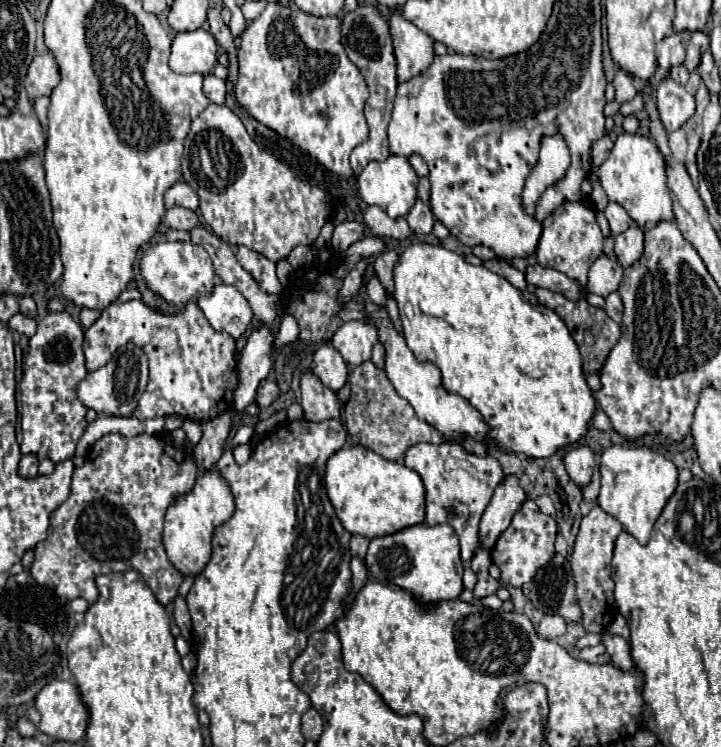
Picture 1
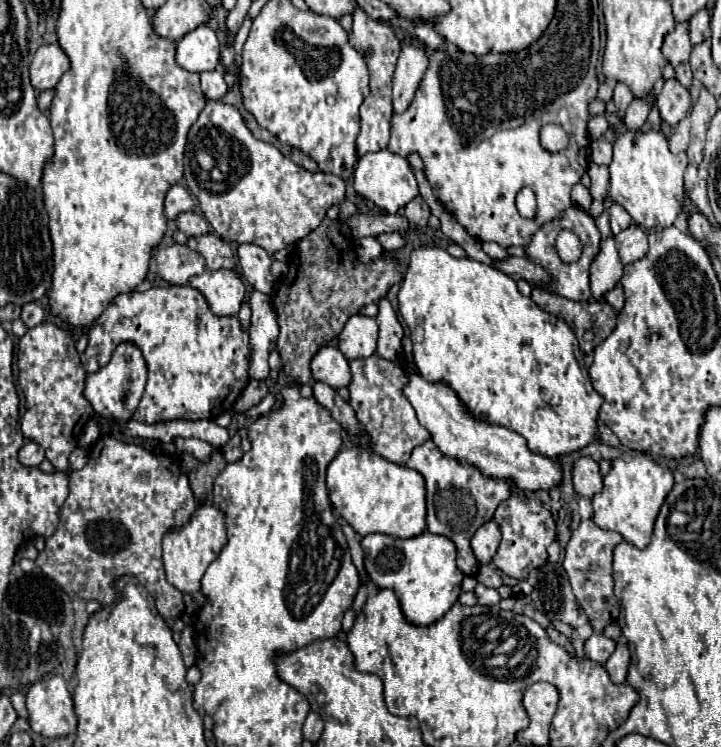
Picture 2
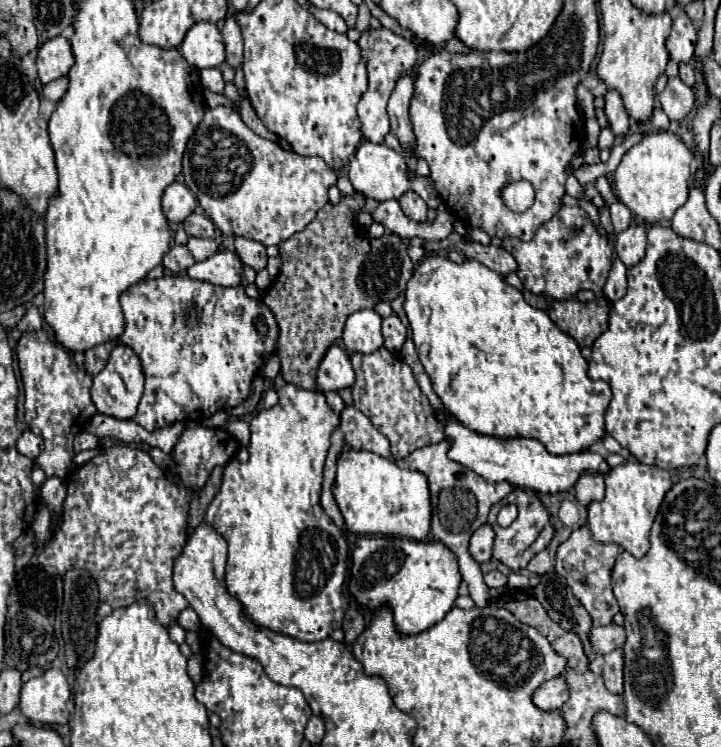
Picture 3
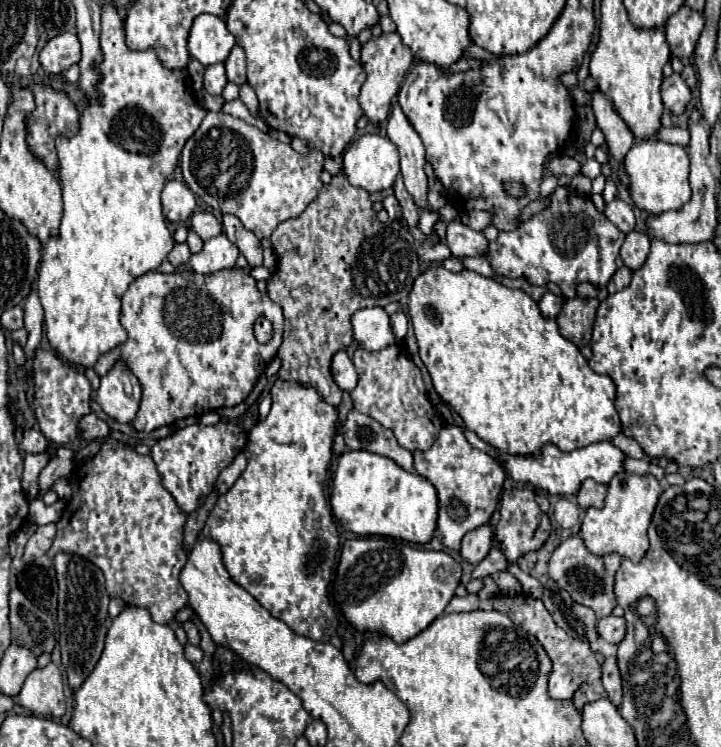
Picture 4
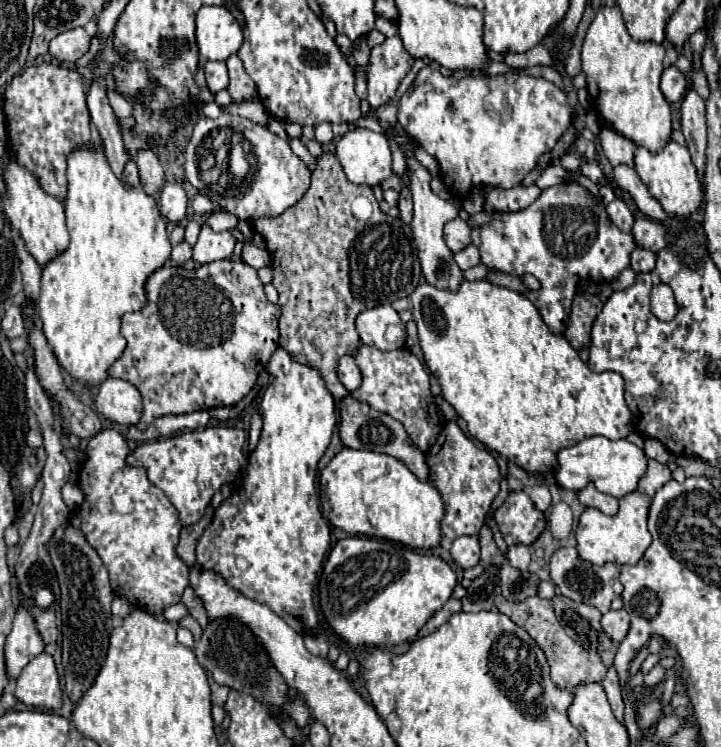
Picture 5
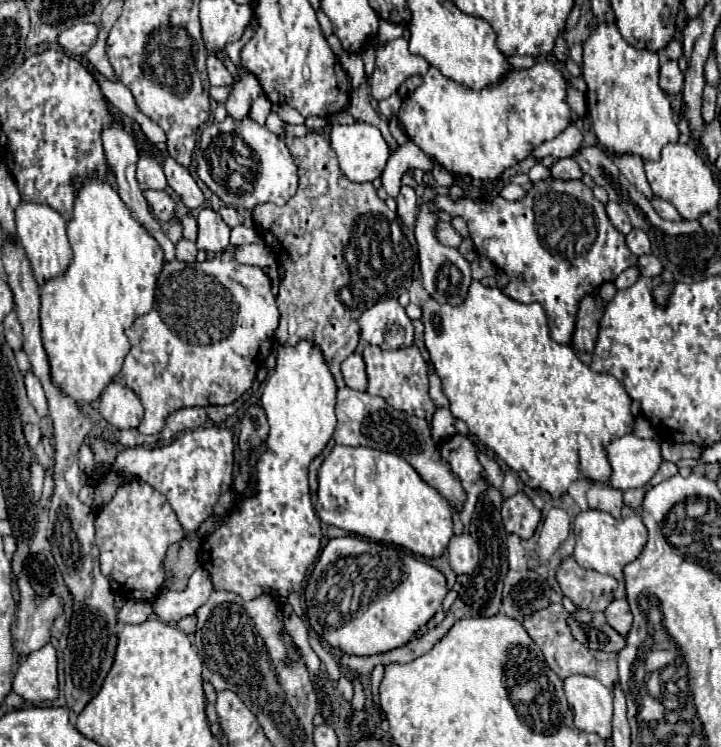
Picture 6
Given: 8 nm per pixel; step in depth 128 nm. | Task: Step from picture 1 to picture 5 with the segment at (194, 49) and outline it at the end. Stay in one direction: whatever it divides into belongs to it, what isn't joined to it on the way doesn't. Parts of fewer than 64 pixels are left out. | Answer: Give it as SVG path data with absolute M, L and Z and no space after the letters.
M202 6L196 14L200 60L226 60L242 46L242 28L226 6Z

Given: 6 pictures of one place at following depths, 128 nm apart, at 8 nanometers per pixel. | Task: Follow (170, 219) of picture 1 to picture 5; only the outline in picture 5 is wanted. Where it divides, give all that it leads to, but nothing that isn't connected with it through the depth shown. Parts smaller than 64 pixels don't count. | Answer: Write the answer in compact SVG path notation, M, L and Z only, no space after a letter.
M212 212L210 218L206 220L206 224L216 232L234 230L236 224L238 224L238 218L234 214L230 214L230 212Z

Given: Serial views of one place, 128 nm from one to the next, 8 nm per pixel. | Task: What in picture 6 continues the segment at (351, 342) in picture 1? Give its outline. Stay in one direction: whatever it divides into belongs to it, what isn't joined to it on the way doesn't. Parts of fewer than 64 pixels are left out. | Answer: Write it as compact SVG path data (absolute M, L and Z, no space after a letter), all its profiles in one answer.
M396 298L382 300L362 312L360 316L360 338L368 344L384 350L398 350L414 340L412 320Z

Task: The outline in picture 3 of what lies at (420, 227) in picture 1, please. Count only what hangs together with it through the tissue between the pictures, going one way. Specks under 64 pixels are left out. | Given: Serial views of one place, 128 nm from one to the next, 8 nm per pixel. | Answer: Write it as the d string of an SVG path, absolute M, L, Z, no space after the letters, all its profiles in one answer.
M412 190L406 192L398 202L400 202L404 214L406 214L410 220L414 220L414 222L424 222L424 220L426 220L426 210L428 210L428 206L426 206L426 202L424 202L416 192L412 192Z

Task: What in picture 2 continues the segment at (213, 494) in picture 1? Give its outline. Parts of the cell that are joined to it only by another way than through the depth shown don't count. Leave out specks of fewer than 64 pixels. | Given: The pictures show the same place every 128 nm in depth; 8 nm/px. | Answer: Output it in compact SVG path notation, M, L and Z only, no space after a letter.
M204 502L196 508L188 524L180 530L170 530L164 536L164 570L166 570L166 580L180 592L190 594L192 600L198 606L206 604L206 596L202 594L200 580L206 572L206 568L216 560L216 556L222 552L226 546L226 524L224 524L224 514L214 508L210 502Z

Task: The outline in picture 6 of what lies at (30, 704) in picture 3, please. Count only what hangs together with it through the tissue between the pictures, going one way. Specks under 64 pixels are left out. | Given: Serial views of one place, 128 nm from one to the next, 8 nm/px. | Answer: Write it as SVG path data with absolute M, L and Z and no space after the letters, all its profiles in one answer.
M50 642L24 658L14 676L14 692L34 706L58 698L56 648Z

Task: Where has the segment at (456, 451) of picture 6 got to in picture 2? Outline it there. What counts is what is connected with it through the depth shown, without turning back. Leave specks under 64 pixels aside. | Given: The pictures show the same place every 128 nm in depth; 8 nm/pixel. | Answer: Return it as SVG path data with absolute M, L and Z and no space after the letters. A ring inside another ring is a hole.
M432 440L416 446L408 468L418 470L426 480L426 502L428 502L428 532L448 536L458 550L456 564L466 576L474 576L478 562L470 548L470 538L488 520L492 520L496 506L510 496L510 484L506 480L496 480L484 476L474 466L464 466L452 458L446 458ZM480 582L476 584L474 594L476 594L478 602L484 604L484 606L496 606L496 604L500 602L500 594L498 594L496 590L492 590L492 588L486 588L486 586L480 584Z

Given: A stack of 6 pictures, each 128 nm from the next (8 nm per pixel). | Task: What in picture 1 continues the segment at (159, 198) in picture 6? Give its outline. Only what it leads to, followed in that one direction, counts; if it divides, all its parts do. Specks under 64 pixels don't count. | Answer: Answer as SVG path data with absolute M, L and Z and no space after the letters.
M176 182L172 188L168 188L164 194L164 202L166 202L166 208L172 208L172 206L182 206L188 210L198 208L198 196L186 182Z

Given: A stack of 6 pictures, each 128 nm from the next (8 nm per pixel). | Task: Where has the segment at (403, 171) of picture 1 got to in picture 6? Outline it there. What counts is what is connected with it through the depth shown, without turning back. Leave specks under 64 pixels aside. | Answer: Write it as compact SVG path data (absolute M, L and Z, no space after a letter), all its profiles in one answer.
M354 122L354 124L346 124L346 126L334 124L330 128L330 146L338 156L340 170L352 182L372 182L374 178L380 178L384 164L388 160L388 152L390 152L380 130L366 122Z

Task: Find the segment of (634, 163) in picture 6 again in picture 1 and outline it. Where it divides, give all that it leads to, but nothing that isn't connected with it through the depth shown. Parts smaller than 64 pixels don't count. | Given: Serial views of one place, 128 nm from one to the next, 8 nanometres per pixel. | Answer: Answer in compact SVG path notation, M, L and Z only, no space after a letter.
M616 70L616 78L614 78L614 88L616 88L616 102L630 102L636 96L636 88L632 78L624 72L624 70Z

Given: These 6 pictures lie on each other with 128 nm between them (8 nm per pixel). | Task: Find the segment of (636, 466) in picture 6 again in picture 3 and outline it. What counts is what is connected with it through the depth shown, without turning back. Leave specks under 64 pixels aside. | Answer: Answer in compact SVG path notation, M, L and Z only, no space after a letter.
M438 414L440 422L444 424L446 438L452 440L452 448L448 452L450 460L456 460L468 468L472 468L476 474L484 476L488 482L510 482L518 488L528 488L542 494L556 494L556 492L568 492L576 480L584 474L602 474L606 476L610 472L610 466L606 464L606 458L602 458L598 452L584 450L576 454L564 454L554 456L550 454L542 442L528 440L528 438L512 438L512 440L500 440L494 436L484 436L478 432L472 432L460 422L454 422L442 414Z

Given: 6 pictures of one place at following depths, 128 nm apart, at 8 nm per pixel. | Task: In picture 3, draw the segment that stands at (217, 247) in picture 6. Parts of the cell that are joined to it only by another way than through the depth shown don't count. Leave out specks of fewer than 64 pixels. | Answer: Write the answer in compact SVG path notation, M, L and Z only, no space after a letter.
M218 248L218 252L204 262L194 262L186 274L194 280L206 280L220 286L236 286L242 280L242 262L236 252Z

